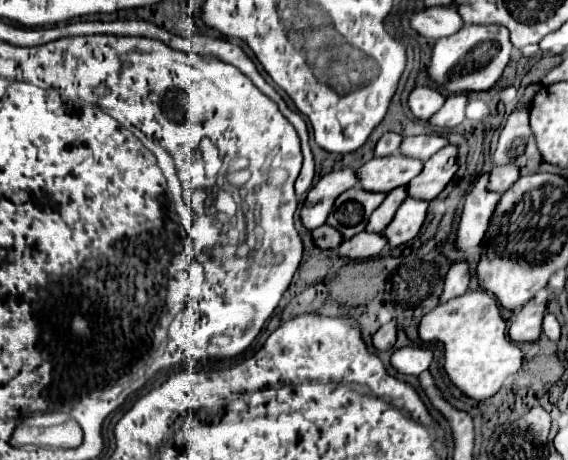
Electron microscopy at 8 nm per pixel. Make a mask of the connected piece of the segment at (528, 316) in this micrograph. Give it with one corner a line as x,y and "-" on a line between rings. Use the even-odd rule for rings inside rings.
528,301
514,315
514,321
512,321
510,329
508,329
510,339
516,341
516,343
534,343
534,341
538,341
538,337
542,333
540,323
542,323
544,309
546,309
546,303
536,305
534,301

